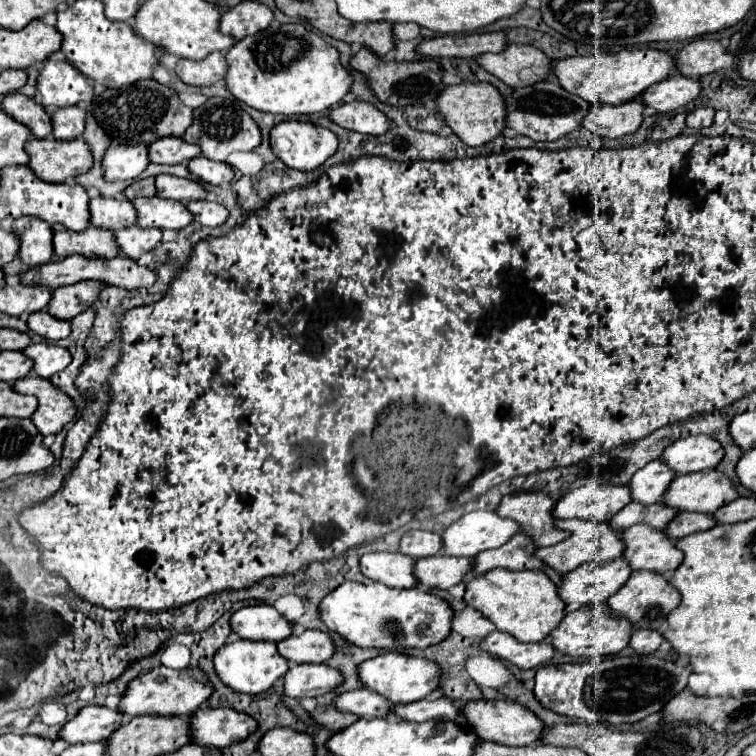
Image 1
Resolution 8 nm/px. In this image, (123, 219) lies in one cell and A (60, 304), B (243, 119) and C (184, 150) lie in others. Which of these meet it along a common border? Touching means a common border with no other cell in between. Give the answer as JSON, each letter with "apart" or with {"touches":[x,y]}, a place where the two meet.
{"A":"apart","B":"apart","C":"apart"}

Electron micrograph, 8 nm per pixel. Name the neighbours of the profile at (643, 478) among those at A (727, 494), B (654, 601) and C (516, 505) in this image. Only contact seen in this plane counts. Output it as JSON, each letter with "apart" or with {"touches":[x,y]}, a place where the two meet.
{"A":{"touches":[668,486]},"B":"apart","C":"apart"}

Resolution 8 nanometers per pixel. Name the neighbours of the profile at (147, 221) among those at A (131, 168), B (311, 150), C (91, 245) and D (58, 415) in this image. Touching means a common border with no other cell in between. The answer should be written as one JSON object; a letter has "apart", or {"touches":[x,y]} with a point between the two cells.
{"A":"apart","B":"apart","C":"apart","D":"apart"}

